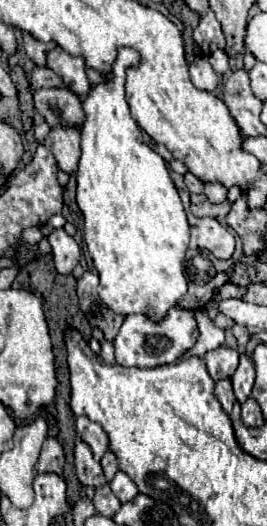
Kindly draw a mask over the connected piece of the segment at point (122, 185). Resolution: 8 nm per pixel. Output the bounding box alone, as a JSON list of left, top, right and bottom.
[77,48,189,322]

